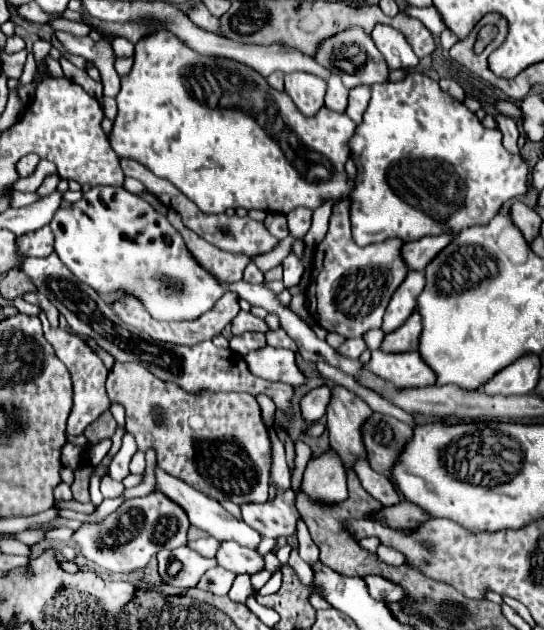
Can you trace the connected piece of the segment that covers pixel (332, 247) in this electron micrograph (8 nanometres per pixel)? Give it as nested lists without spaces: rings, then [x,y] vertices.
[[[338,201],[332,207],[328,233],[324,241],[316,245],[312,279],[306,289],[308,309],[314,319],[326,331],[338,333],[346,339],[362,337],[368,329],[382,327],[382,317],[390,297],[408,275],[408,267],[402,259],[402,245],[400,239],[386,239],[366,247],[356,245],[350,229],[350,201]]]

